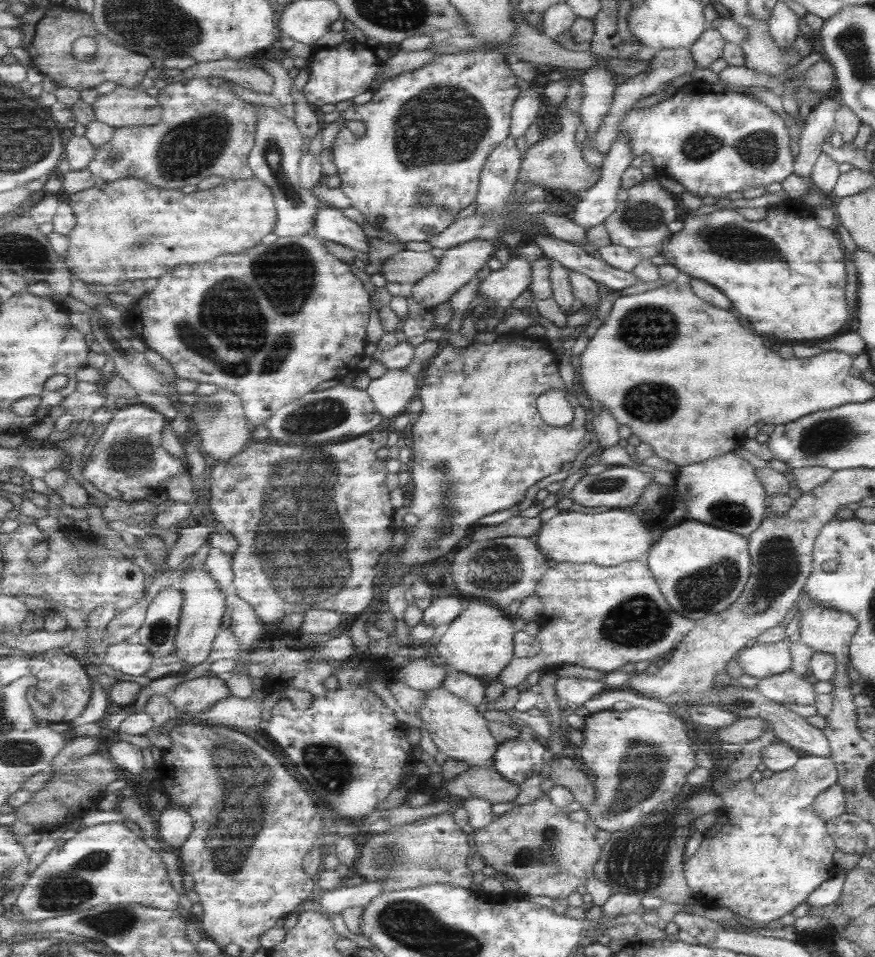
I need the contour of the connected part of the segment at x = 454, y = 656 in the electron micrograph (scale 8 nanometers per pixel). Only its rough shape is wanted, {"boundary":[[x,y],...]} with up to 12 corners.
{"boundary":[[474,600],[434,652],[489,685],[512,662],[514,626]]}

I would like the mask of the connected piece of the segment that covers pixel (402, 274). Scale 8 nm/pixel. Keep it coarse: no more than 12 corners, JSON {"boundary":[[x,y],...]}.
{"boundary":[[404,249],[382,263],[388,281],[417,283],[439,268],[432,251]]}

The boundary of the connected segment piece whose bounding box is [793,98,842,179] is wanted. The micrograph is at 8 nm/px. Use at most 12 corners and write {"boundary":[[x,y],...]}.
{"boundary":[[824,99],[805,118],[794,174],[810,178],[837,130],[842,104]]}

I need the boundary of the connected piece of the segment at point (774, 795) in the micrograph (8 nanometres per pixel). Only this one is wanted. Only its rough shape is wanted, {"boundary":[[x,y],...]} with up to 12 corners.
{"boundary":[[802,755],[721,800],[683,875],[695,902],[758,924],[836,866],[815,815],[837,783]]}

